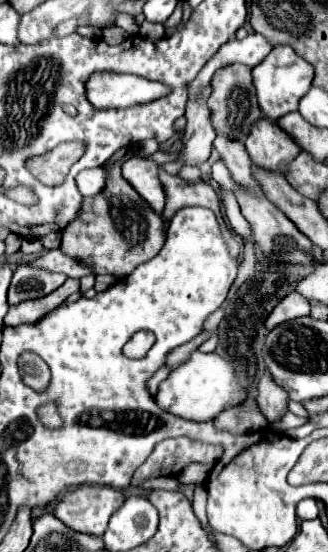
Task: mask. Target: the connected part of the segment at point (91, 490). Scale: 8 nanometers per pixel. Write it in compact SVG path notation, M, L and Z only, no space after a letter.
M83 485L67 491L53 507L53 515L75 531L103 535L111 515L123 505L121 491L105 485Z

